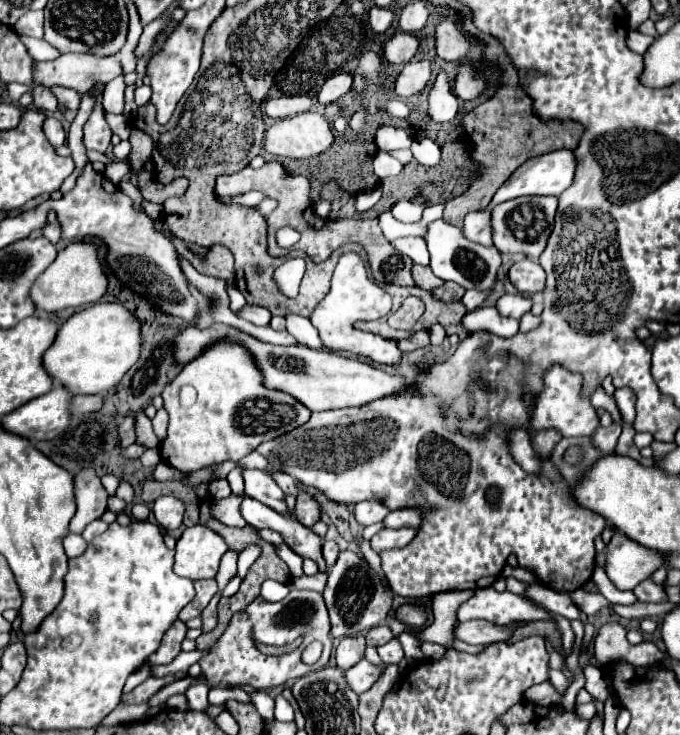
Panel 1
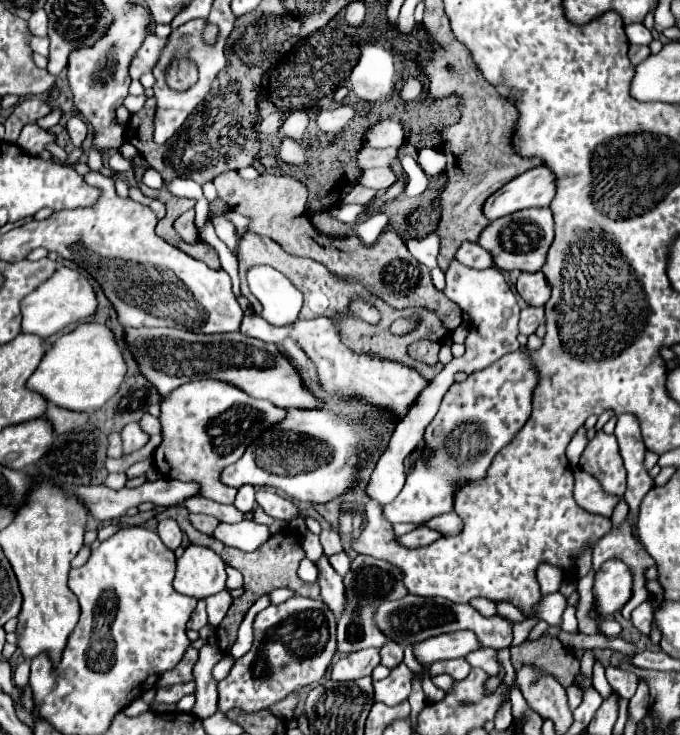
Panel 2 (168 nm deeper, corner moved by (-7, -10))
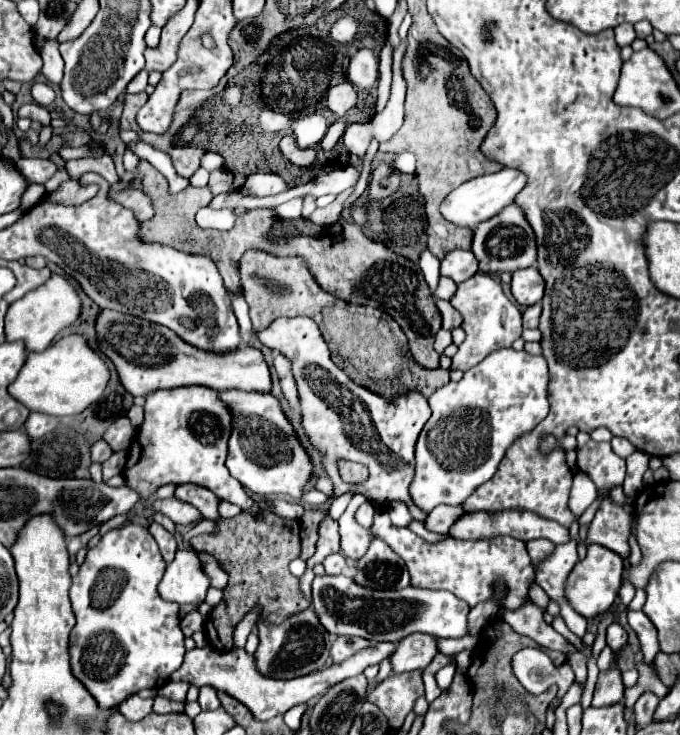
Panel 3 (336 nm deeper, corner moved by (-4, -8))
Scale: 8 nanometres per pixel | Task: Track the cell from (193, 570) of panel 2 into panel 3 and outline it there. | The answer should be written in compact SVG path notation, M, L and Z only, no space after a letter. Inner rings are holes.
M177 551L159 583L159 595L177 605L199 605L209 589L209 577L201 571L197 553Z

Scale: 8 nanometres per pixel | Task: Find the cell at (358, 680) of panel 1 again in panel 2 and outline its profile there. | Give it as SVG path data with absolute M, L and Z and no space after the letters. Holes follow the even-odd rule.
M402 661L382 681L374 681L374 699L386 705L398 705L408 699L412 685L412 671Z

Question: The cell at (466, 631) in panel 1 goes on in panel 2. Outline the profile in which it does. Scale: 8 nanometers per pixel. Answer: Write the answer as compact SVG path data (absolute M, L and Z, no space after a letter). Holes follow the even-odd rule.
M456 631L452 635L438 635L430 637L422 643L414 645L414 655L422 665L430 665L442 659L456 659L466 657L468 653L480 649L478 637L472 631Z

